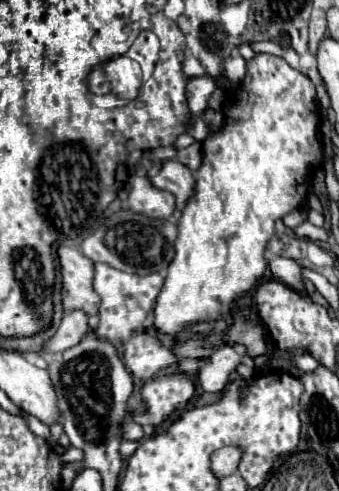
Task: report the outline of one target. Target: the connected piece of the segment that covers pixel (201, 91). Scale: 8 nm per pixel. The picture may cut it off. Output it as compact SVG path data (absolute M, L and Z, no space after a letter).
M208 75L194 77L188 81L188 87L186 87L188 107L190 107L194 117L200 117L204 113L204 109L208 107L208 99L214 93L214 89L216 89L216 81Z

